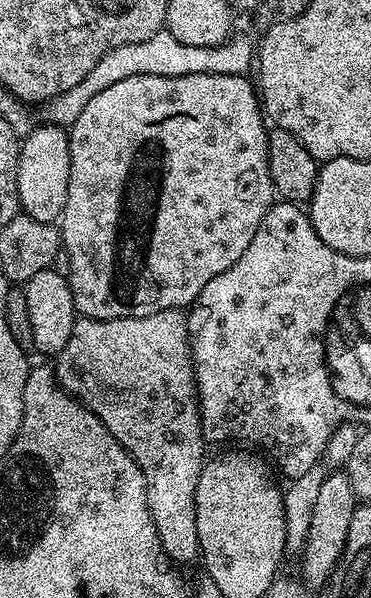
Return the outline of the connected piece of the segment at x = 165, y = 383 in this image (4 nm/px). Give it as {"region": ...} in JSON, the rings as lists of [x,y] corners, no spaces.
{"region":[[[184,310],[160,311],[147,317],[126,319],[78,318],[71,341],[55,359],[57,382],[87,408],[123,445],[145,478],[145,496],[151,521],[159,533],[165,555],[174,564],[198,558],[201,546],[195,529],[195,485],[207,462],[207,440],[201,432],[201,408],[197,406],[197,380],[193,377],[193,354],[189,352],[189,324]]]}

